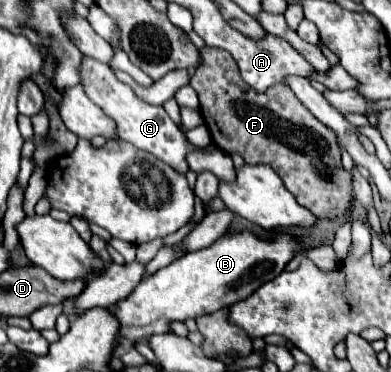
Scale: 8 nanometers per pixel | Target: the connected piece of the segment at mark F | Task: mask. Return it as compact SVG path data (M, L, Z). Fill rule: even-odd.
M213 46L201 48L201 66L191 76L191 86L195 88L201 114L211 132L213 142L227 154L239 154L247 164L269 164L285 182L285 186L295 194L299 204L307 206L317 218L337 218L347 216L355 208L355 192L353 192L353 172L347 172L341 164L341 148L337 144L337 136L331 128L323 126L305 106L295 98L289 86L275 84L263 94L255 88L247 86L239 74L237 62L227 54L227 50L219 50Z

